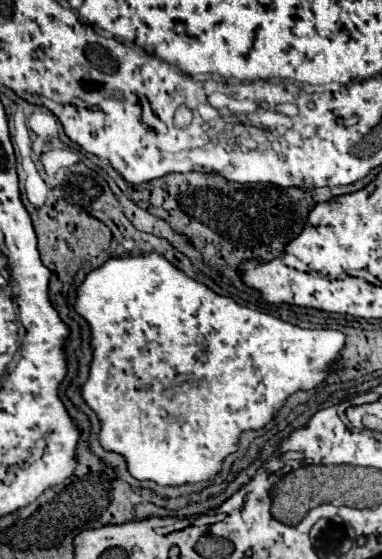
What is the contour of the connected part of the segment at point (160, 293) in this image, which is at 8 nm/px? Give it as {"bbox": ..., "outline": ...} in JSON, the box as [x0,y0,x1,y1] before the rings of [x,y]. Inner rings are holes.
{"bbox":[74,252,346,486],"outline":[[[148,252],[148,254],[138,254],[138,256],[122,256],[122,258],[110,258],[106,260],[100,268],[92,270],[86,274],[84,282],[76,288],[76,300],[74,300],[74,310],[88,322],[92,338],[90,338],[90,348],[92,348],[92,364],[90,364],[90,374],[88,380],[82,384],[80,394],[82,400],[96,412],[98,420],[100,420],[100,446],[106,452],[116,452],[120,456],[124,456],[126,460],[126,468],[128,472],[136,478],[136,480],[152,480],[160,486],[182,486],[182,484],[198,484],[198,482],[214,482],[214,478],[220,474],[222,470],[222,462],[228,454],[234,454],[240,448],[240,434],[246,430],[262,430],[268,422],[272,422],[276,418],[276,414],[282,410],[284,402],[298,390],[312,390],[316,386],[320,386],[328,374],[330,368],[336,366],[340,352],[344,348],[344,340],[346,336],[340,330],[334,329],[306,329],[300,326],[294,326],[290,322],[284,322],[276,316],[270,316],[266,312],[258,312],[252,308],[246,308],[242,304],[238,304],[234,298],[230,296],[220,296],[216,294],[212,288],[208,288],[202,282],[196,282],[194,278],[190,278],[188,274],[184,274],[180,268],[176,268],[168,258],[164,258],[158,252]],[[182,372],[182,374],[190,374],[196,378],[204,378],[204,382],[200,384],[184,384],[184,386],[174,386],[174,376]],[[140,384],[150,384],[152,390],[138,390]],[[172,386],[174,398],[166,398],[162,394],[162,388]]]}

